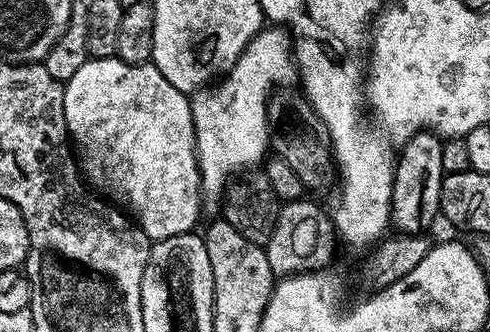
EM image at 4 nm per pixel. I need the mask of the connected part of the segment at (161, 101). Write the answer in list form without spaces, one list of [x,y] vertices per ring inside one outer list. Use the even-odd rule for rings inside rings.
[[[117,57],[113,59],[87,59],[84,65],[80,65],[80,69],[76,69],[76,73],[72,73],[72,77],[64,86],[66,88],[64,93],[64,121],[67,131],[70,132],[73,150],[76,152],[76,162],[81,174],[96,188],[97,194],[105,197],[113,206],[125,212],[152,241],[193,232],[197,228],[194,226],[198,223],[198,214],[203,214],[204,207],[200,202],[202,199],[202,175],[198,172],[198,151],[194,148],[192,109],[187,92],[176,89],[176,85],[172,85],[172,81],[168,81],[168,77],[164,77],[164,73],[157,71],[150,63],[132,65]]]

